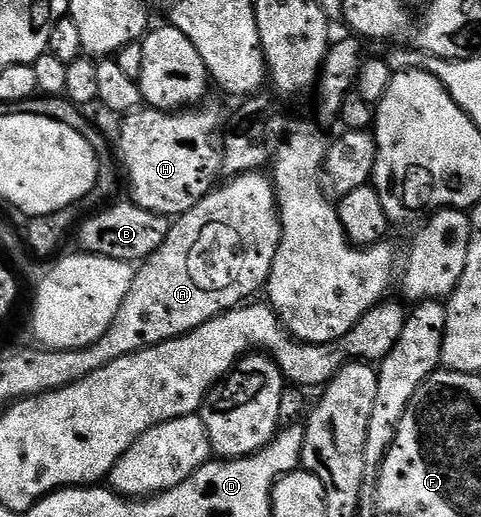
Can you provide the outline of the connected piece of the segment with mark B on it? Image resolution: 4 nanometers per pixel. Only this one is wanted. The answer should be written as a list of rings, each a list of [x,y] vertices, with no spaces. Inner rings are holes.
[[[125,199],[119,205],[107,204],[107,209],[94,213],[86,222],[79,224],[76,229],[81,252],[91,253],[97,257],[111,257],[131,263],[141,263],[157,251],[168,239],[171,218],[148,211],[135,205],[133,200]],[[82,225],[82,226],[81,226]]]

